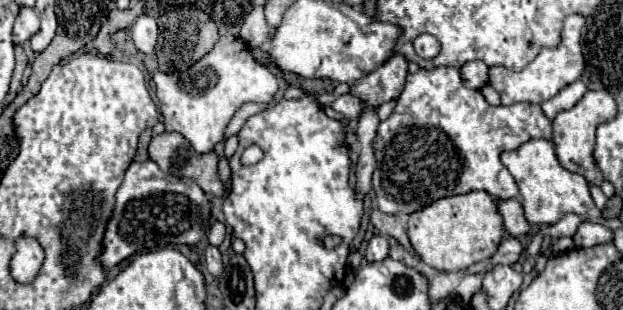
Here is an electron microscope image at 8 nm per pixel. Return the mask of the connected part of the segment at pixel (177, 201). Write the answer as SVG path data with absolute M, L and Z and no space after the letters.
M152 160L132 162L116 192L116 204L104 230L98 262L104 268L112 268L132 254L150 252L158 246L198 244L206 234L208 222L210 202L194 180L162 172Z

